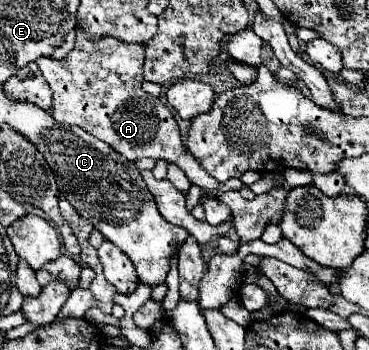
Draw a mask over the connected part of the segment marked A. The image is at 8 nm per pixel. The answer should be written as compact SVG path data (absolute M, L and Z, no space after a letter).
M77 29L75 47L63 59L37 59L37 65L53 91L53 119L63 125L81 127L83 131L105 141L129 161L137 161L143 157L173 161L187 173L193 185L199 185L209 193L219 195L225 191L239 191L243 187L239 179L229 179L229 183L225 185L215 183L215 179L211 179L211 175L207 175L207 171L203 171L203 167L187 153L171 111L159 101L159 97L147 95L141 89L143 59L143 45L123 43L113 37L87 41L83 31Z

